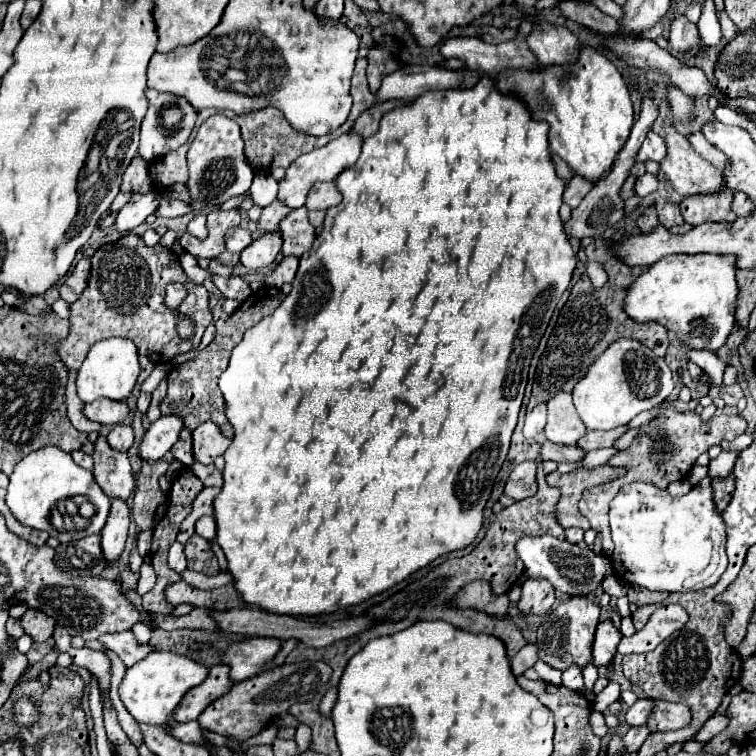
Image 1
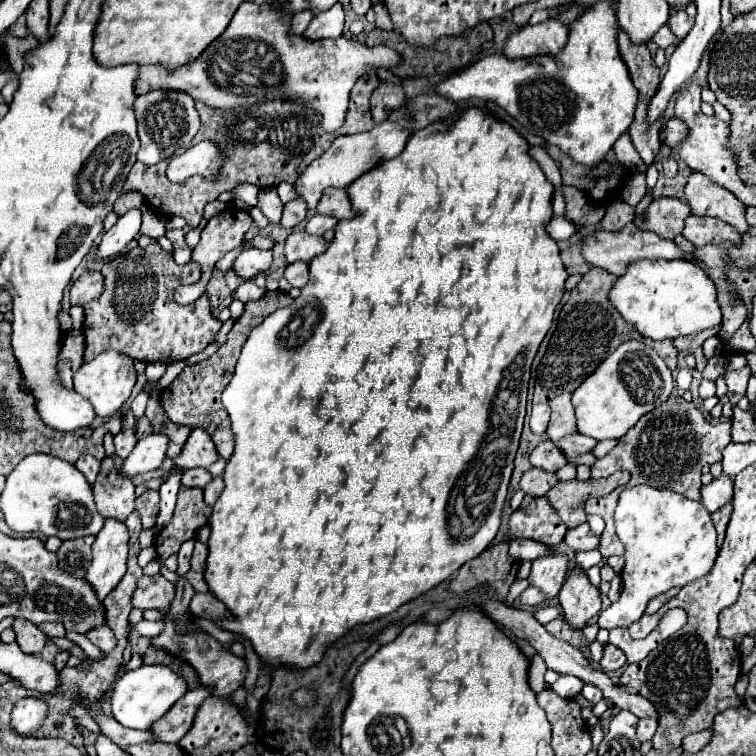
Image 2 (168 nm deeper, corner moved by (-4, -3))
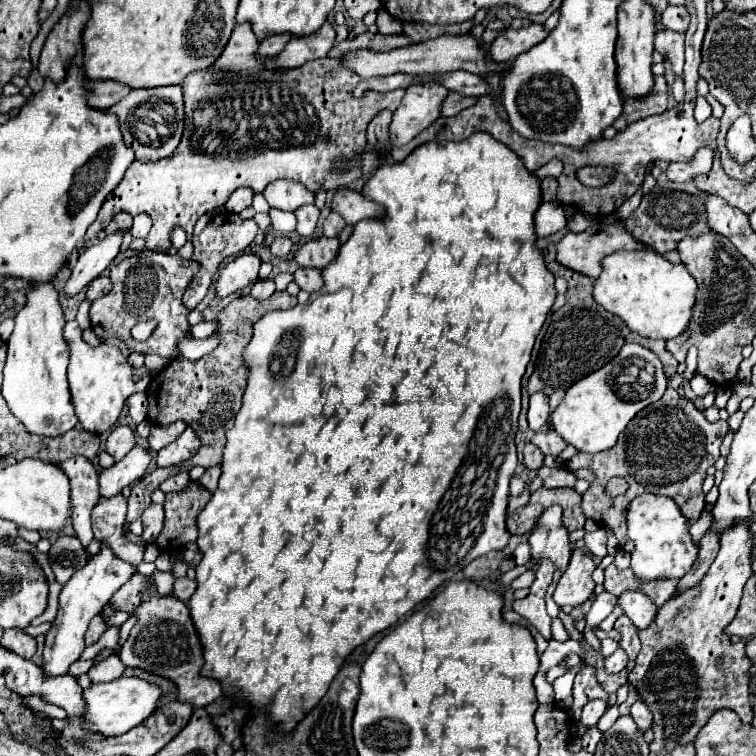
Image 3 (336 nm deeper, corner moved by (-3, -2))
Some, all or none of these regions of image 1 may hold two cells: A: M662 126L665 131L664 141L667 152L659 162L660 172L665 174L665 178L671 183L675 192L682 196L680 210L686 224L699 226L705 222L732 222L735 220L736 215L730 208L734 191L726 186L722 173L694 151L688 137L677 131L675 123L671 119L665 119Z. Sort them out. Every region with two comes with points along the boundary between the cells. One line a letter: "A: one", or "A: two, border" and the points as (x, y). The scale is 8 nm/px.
A: two, border (725, 186), (716, 192), (688, 194), (682, 197)

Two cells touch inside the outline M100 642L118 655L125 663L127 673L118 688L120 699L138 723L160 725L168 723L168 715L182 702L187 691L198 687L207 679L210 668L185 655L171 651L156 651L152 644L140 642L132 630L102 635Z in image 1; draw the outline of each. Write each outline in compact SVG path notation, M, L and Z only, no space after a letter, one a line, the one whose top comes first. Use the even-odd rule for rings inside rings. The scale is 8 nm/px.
M132 630L102 635L100 642L107 649L116 653L127 668L147 657L152 651L156 651L156 648L152 644L148 642L144 644L136 639Z
M152 651L147 657L127 668L118 688L120 699L138 723L160 725L168 723L168 715L182 702L187 691L198 687L207 679L210 668L185 655L171 651Z

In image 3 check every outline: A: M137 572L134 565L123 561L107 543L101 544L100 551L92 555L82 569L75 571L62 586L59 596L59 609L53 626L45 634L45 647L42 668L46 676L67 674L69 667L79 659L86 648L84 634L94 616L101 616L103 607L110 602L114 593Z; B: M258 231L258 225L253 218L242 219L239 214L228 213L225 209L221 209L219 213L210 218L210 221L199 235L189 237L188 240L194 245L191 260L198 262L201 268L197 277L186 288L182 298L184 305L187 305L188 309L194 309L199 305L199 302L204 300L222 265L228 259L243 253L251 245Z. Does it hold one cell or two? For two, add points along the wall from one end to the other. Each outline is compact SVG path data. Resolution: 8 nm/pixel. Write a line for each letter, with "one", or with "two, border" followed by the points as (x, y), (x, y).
A: one
B: one

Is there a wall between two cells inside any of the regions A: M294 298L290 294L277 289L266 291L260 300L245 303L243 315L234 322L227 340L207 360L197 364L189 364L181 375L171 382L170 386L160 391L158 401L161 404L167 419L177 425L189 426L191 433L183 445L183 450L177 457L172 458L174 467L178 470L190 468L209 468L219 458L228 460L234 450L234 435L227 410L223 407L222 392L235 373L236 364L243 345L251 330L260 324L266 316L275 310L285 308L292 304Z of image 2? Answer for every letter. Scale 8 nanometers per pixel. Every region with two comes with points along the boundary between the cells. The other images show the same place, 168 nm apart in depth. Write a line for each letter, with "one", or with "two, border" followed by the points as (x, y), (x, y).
A: two, border (192, 429), (194, 427), (203, 429), (212, 440), (216, 453), (220, 457)

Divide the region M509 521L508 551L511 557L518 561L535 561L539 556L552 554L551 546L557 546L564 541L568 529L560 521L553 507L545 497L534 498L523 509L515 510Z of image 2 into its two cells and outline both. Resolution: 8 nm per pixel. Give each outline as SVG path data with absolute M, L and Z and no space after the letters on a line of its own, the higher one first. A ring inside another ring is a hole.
M533 497L525 508L515 510L510 517L509 539L526 538L551 547L561 544L568 532L545 497Z
M513 538L508 540L508 551L511 557L518 561L535 561L539 556L552 554L549 545L526 538Z

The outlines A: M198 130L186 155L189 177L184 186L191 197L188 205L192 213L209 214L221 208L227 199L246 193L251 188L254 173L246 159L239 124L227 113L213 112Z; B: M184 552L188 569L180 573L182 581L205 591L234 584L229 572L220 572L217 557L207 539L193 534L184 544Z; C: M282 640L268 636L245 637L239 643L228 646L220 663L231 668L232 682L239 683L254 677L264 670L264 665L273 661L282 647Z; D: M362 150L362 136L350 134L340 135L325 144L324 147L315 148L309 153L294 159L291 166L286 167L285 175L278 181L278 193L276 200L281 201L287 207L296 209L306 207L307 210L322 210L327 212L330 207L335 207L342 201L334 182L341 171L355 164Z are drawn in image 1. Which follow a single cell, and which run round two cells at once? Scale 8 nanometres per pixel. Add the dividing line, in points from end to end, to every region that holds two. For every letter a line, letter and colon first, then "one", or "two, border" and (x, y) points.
A: one
B: two, border (188, 568), (207, 575), (214, 575), (219, 571)
C: one
D: two, border (333, 181), (316, 181), (309, 188), (304, 205)

